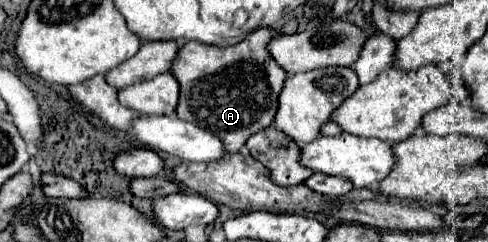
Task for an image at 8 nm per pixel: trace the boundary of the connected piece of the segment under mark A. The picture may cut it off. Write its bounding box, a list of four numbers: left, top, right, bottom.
[172,20,296,152]

